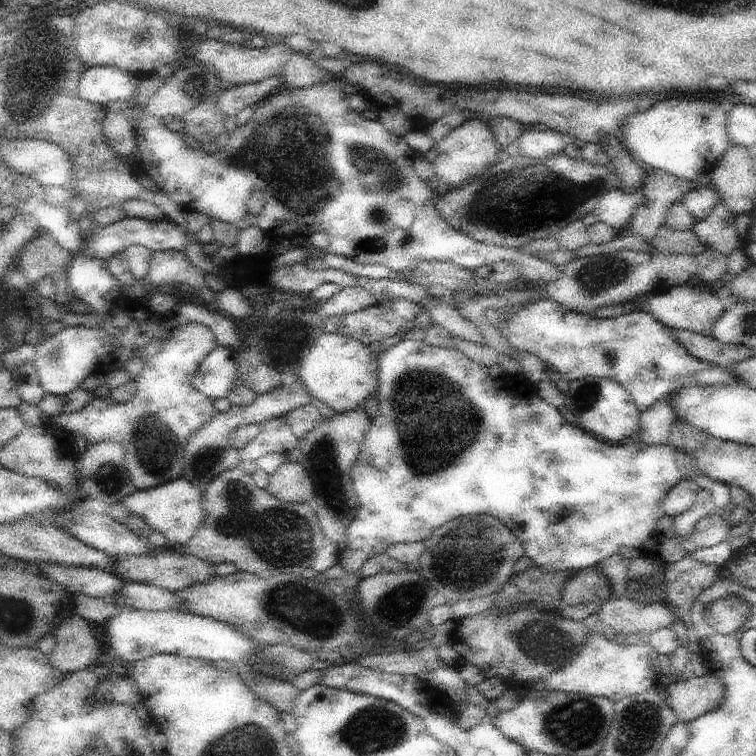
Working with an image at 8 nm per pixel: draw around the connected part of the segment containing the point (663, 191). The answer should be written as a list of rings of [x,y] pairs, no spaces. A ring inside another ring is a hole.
[[[660,168],[650,169],[646,172],[646,178],[640,186],[640,194],[644,194],[644,202],[638,205],[634,212],[632,220],[626,229],[627,234],[634,234],[632,238],[624,238],[624,232],[621,232],[612,242],[612,250],[622,250],[622,248],[632,248],[632,250],[644,250],[650,246],[650,242],[656,238],[658,228],[665,224],[665,218],[672,204],[680,204],[688,192],[692,192],[698,186],[696,180],[680,180],[672,172],[660,170]],[[640,236],[640,238],[636,238]]]

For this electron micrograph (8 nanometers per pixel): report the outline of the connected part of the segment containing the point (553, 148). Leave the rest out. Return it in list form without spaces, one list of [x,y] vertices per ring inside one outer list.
[[[526,128],[517,142],[518,153],[534,160],[544,160],[562,154],[566,145],[564,135],[550,129],[538,131]]]

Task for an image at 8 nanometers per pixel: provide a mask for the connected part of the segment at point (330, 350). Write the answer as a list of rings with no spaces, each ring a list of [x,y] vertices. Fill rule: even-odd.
[[[322,333],[303,357],[298,375],[300,380],[308,386],[308,390],[310,390],[314,399],[327,404],[336,414],[342,414],[342,412],[348,412],[348,410],[356,410],[358,406],[364,407],[365,402],[377,394],[379,357],[380,354],[370,350],[367,344],[358,339],[343,336],[339,333]]]

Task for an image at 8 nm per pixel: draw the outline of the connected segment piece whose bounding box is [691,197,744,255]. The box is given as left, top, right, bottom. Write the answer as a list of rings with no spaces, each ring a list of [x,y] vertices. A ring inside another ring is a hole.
[[[720,197],[720,202],[714,206],[707,218],[698,221],[691,231],[704,246],[731,255],[736,248],[744,247],[744,238],[738,234],[735,218],[736,214],[732,214],[732,210]]]

